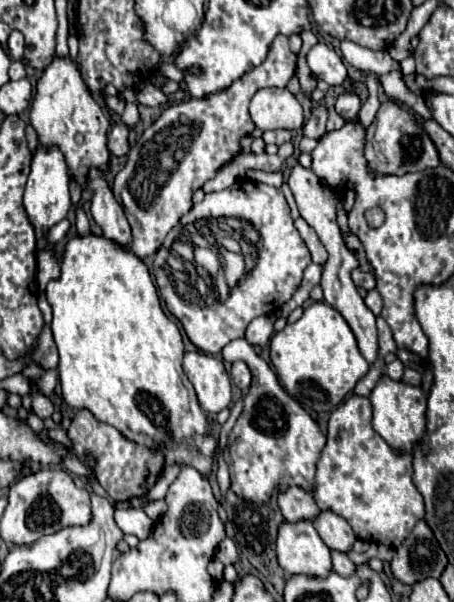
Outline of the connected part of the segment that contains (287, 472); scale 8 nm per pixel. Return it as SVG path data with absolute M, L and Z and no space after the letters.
M233 340L223 348L223 360L243 360L253 374L253 386L245 396L245 408L227 436L223 450L231 474L231 490L253 504L265 504L273 494L281 494L289 486L301 486L313 494L317 476L317 458L325 448L325 432L319 424L293 400L279 384L275 372L259 358L245 340Z

